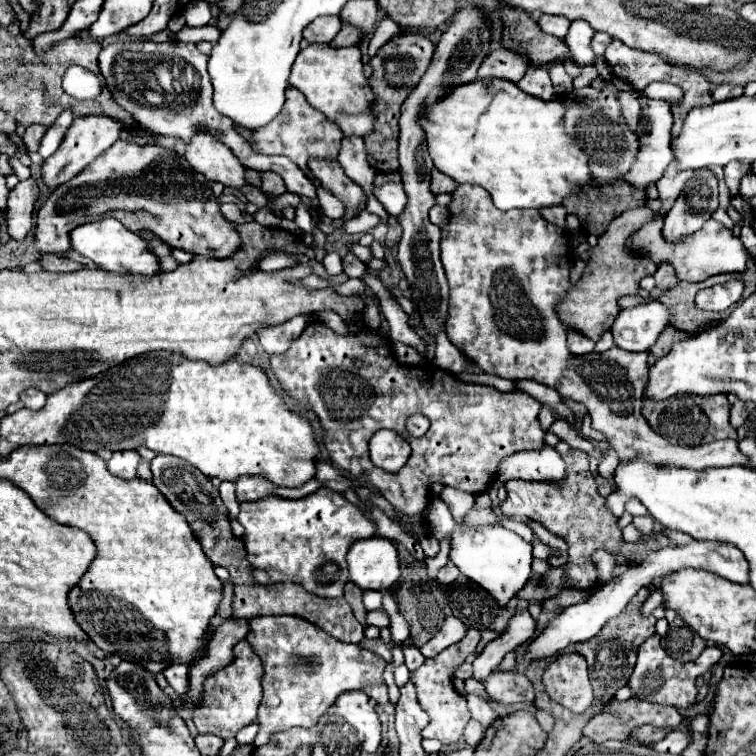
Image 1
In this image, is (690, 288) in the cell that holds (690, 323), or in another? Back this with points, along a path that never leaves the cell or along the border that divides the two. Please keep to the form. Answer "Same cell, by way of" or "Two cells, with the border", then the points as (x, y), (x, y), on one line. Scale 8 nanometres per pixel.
Same cell, by way of (682, 307)

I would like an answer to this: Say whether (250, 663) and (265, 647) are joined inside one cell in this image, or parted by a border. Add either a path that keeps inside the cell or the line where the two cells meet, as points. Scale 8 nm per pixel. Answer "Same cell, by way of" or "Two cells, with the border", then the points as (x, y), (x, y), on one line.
Two cells, with the border (245, 638), (256, 650), (264, 664), (264, 676), (262, 677), (263, 697), (257, 712), (256, 722)

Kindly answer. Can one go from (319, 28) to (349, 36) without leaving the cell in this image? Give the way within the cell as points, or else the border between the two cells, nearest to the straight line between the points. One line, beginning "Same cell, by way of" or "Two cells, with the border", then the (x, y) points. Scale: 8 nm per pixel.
Two cells, with the border (328, 44), (340, 32), (340, 29), (342, 28), (343, 24)

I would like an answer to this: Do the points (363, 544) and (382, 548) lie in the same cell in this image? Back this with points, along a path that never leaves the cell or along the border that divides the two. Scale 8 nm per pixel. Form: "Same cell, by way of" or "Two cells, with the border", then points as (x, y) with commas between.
Same cell, by way of (373, 548)

